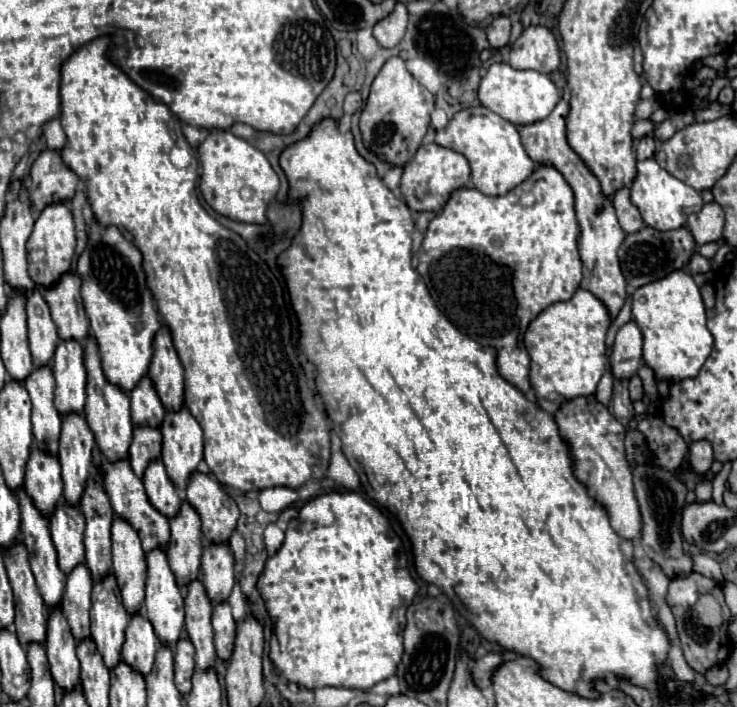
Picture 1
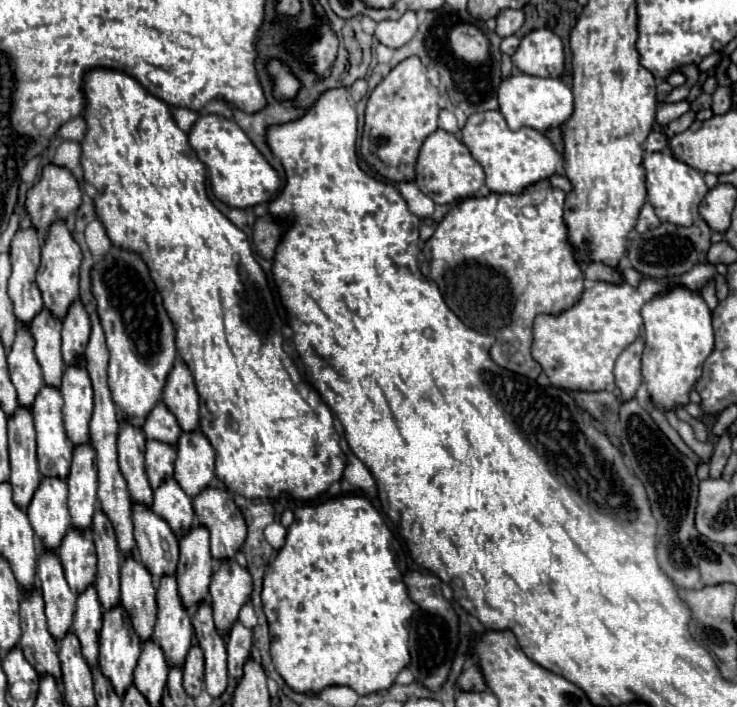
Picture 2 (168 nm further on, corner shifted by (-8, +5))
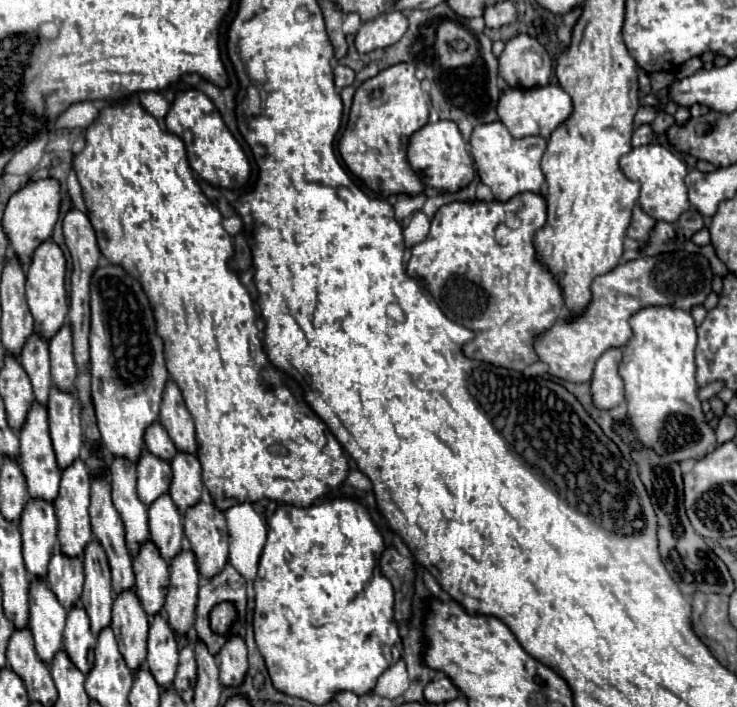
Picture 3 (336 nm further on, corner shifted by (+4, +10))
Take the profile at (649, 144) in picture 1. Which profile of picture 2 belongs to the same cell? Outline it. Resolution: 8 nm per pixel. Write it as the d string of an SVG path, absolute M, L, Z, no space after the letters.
M652 131L644 143L644 151L646 153L654 153L654 151L662 151L668 145L668 137L662 131Z

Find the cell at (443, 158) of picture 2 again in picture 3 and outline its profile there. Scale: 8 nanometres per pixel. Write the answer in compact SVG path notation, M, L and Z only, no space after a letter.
M438 120L434 124L422 126L412 134L408 144L408 164L422 178L426 188L436 188L444 192L458 192L474 180L472 156L466 148L466 142L460 136L460 130L450 120Z

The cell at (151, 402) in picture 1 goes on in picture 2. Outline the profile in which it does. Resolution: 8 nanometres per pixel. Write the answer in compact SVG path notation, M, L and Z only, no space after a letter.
M158 403L144 423L144 433L146 439L156 437L156 441L168 441L168 445L176 447L176 441L182 431L176 417L168 411L168 407L164 403Z

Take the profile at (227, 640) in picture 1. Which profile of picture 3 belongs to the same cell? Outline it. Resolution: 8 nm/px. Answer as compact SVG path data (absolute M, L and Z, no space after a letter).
M230 636L222 650L218 652L218 666L220 666L220 682L226 686L240 686L246 670L246 644L240 636Z

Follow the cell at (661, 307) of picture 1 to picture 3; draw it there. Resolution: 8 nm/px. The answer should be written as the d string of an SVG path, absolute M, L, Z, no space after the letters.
M646 306L630 318L634 336L624 346L620 376L626 386L628 416L642 444L666 460L698 460L714 446L714 428L704 422L694 380L696 324L690 312L674 306Z

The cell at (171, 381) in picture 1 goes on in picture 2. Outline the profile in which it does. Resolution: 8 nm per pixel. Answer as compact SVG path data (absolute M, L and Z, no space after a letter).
M176 359L174 369L168 375L164 403L184 433L198 429L198 393L194 387L194 377L182 359Z

